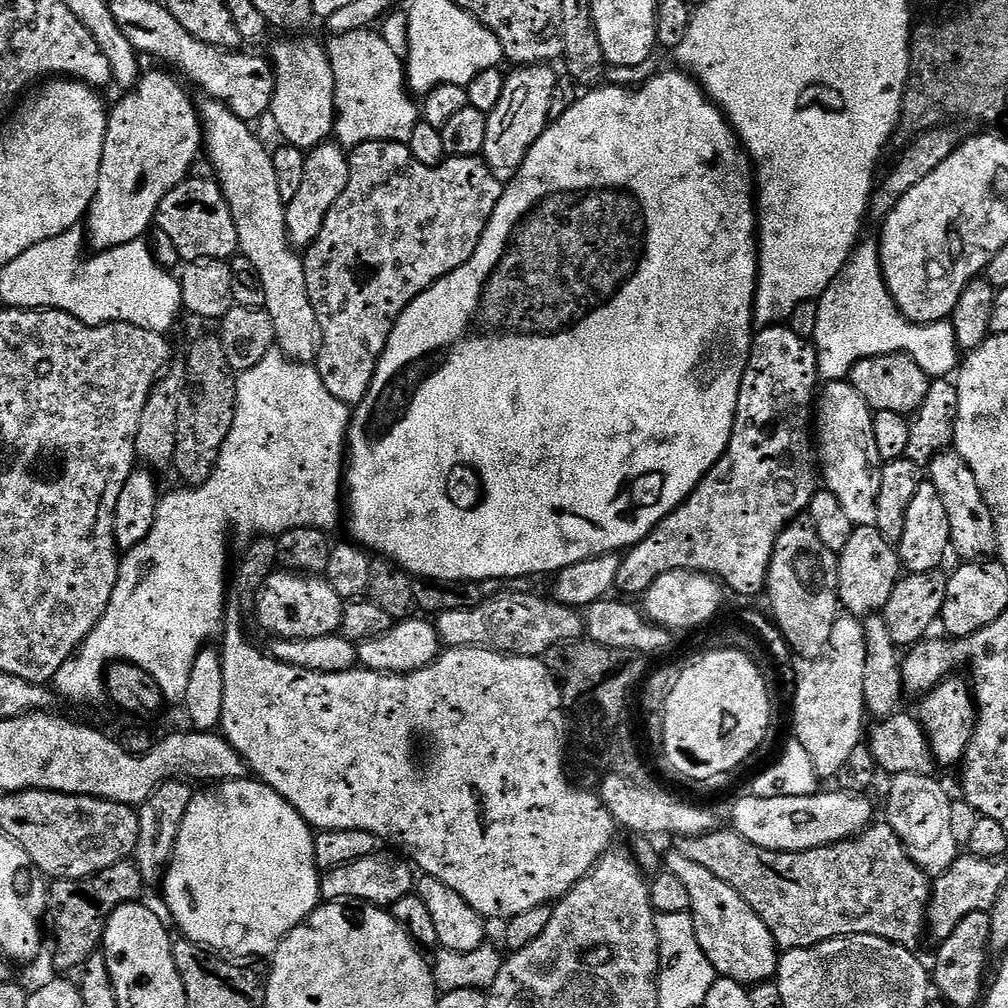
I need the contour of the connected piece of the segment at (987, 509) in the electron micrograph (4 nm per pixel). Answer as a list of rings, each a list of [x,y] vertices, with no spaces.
[[[945,450],[929,463],[930,480],[942,494],[948,510],[952,543],[958,549],[969,552],[969,557],[984,558],[996,548],[998,521],[996,513],[988,504],[980,484],[976,480],[976,471],[967,458],[957,450]]]

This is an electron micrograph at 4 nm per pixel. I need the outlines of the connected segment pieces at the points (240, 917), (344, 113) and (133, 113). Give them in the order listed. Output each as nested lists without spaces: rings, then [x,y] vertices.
[[[259,779],[221,780],[205,788],[208,788],[205,792],[197,791],[193,795],[190,810],[186,810],[186,818],[182,818],[182,830],[178,834],[178,842],[172,855],[172,863],[168,865],[167,873],[162,880],[164,896],[168,899],[168,908],[172,911],[173,918],[180,923],[181,928],[193,939],[191,941],[195,945],[203,946],[208,950],[215,950],[220,954],[231,954],[236,958],[264,955],[267,957],[269,954],[275,953],[277,946],[290,934],[290,930],[294,930],[299,926],[312,913],[312,910],[318,908],[321,903],[322,872],[316,866],[314,829],[304,819],[304,815],[285,796],[280,795],[270,785],[261,782]]]
[[[374,28],[344,32],[336,40],[329,47],[329,56],[336,69],[337,141],[343,147],[353,148],[362,142],[399,135],[398,132],[411,133],[420,121],[420,110],[411,100],[407,67],[395,45]]]
[[[145,71],[131,89],[120,100],[120,105],[110,112],[108,138],[104,144],[104,165],[100,171],[100,189],[92,199],[92,207],[86,217],[86,232],[96,236],[96,248],[107,250],[145,235],[144,231],[158,216],[160,204],[183,180],[189,179],[197,160],[202,156],[205,143],[202,116],[192,96],[168,72]]]

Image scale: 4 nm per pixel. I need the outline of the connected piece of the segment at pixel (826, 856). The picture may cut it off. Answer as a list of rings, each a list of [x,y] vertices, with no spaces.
[[[873,822],[864,829],[863,832],[847,839],[839,840],[837,844],[825,844],[823,848],[811,848],[805,852],[774,852],[750,842],[741,833],[732,828],[732,830],[723,830],[723,828],[714,829],[699,837],[691,839],[687,844],[689,859],[696,860],[699,865],[706,866],[708,870],[715,874],[716,877],[722,878],[727,884],[732,884],[735,888],[744,893],[752,908],[768,923],[772,929],[773,936],[776,937],[777,945],[781,949],[790,948],[809,948],[815,944],[821,944],[827,940],[832,940],[836,936],[857,936],[858,934],[870,933],[872,936],[884,936],[888,940],[895,940],[898,944],[911,945],[912,940],[916,940],[920,935],[925,935],[926,925],[928,922],[928,903],[932,898],[933,881],[929,873],[917,863],[903,835],[896,832],[888,824],[879,824]]]

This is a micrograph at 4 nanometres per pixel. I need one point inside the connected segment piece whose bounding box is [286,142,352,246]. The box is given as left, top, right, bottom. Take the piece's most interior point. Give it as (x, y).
(328, 165)

